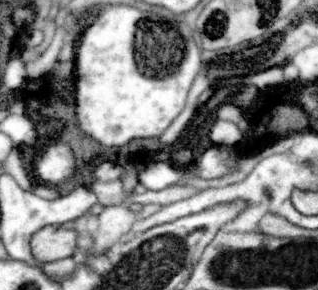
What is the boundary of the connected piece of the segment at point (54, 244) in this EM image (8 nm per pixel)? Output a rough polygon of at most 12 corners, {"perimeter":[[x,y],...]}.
{"perimeter":[[45,226],[31,238],[37,262],[73,254],[75,232]]}

